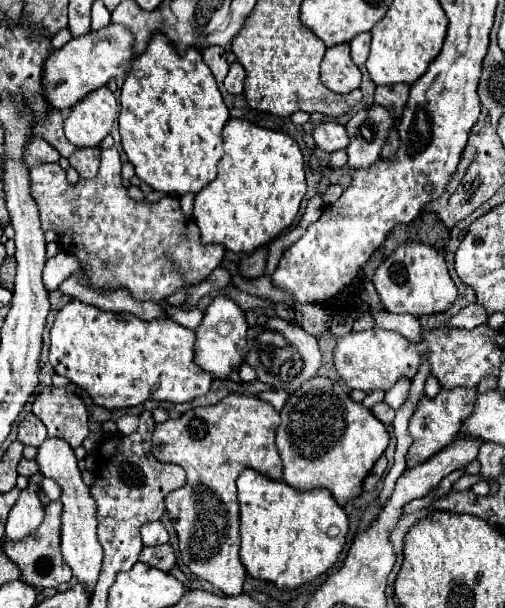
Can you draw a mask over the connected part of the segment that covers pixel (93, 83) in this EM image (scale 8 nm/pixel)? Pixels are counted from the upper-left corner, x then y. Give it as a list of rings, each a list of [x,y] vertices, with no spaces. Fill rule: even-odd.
[[[109,24],[101,32],[89,32],[79,38],[71,38],[63,48],[53,50],[49,60],[45,62],[43,88],[49,104],[55,110],[71,108],[79,100],[83,100],[91,90],[107,86],[109,80],[125,76],[131,70],[133,60],[133,34],[129,28],[119,24]]]

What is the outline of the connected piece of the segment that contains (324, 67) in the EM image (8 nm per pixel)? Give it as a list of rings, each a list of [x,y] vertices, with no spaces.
[[[349,44],[327,48],[321,62],[321,82],[337,94],[347,94],[361,86],[361,72],[351,60]]]

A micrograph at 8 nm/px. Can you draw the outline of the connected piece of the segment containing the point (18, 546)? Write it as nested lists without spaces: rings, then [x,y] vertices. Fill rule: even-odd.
[[[49,502],[45,504],[45,520],[33,532],[33,536],[25,536],[25,540],[5,540],[3,550],[5,554],[19,566],[21,570],[21,580],[37,590],[47,588],[47,586],[59,586],[63,582],[71,580],[71,570],[65,564],[59,548],[61,538],[61,502]]]

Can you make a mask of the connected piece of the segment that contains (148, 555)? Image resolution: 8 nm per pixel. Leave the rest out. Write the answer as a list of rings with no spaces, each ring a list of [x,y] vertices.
[[[161,544],[161,546],[145,546],[141,550],[141,556],[139,556],[141,562],[149,564],[149,566],[155,566],[155,568],[161,568],[163,572],[169,572],[175,564],[175,554],[173,554],[173,548],[169,544]]]

